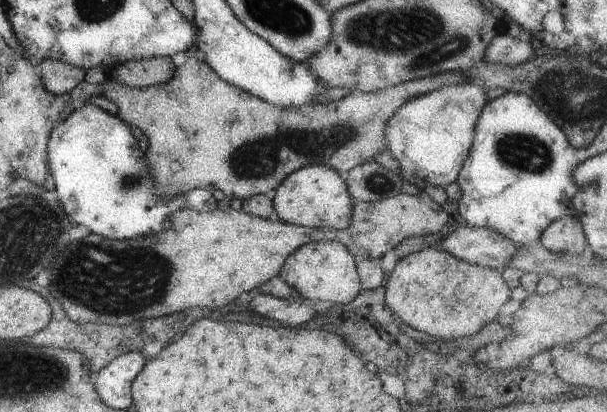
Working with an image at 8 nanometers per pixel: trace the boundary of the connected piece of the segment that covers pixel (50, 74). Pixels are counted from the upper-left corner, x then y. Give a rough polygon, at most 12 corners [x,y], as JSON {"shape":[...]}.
{"shape":[[44,59],[38,67],[53,95],[84,80],[84,69]]}

